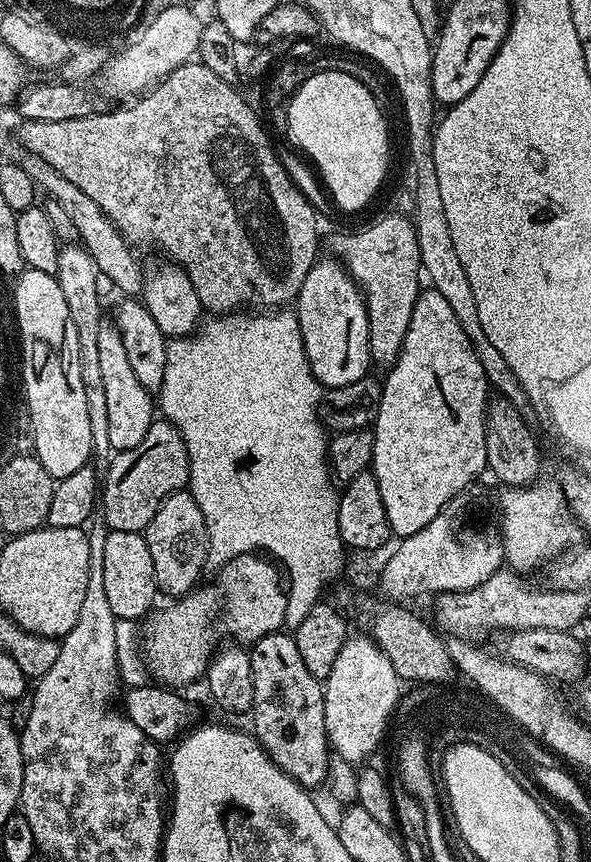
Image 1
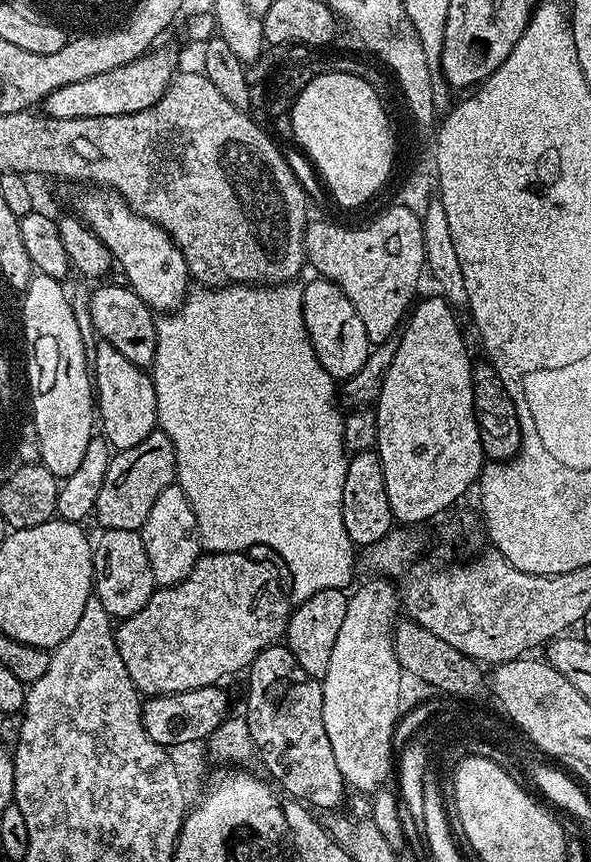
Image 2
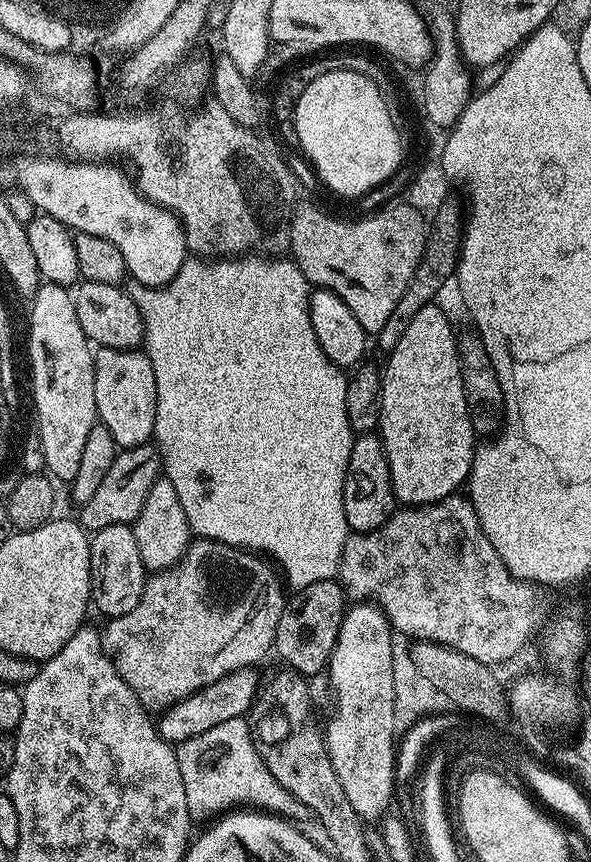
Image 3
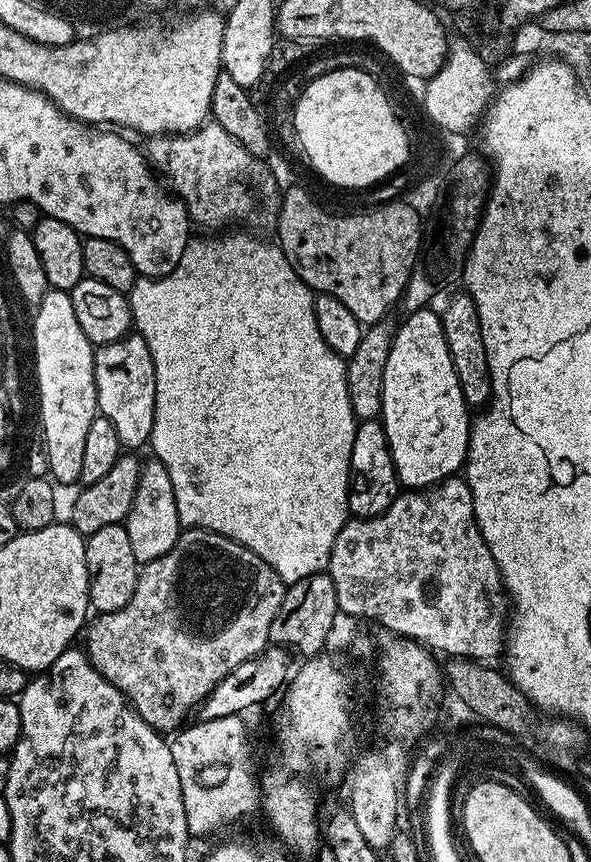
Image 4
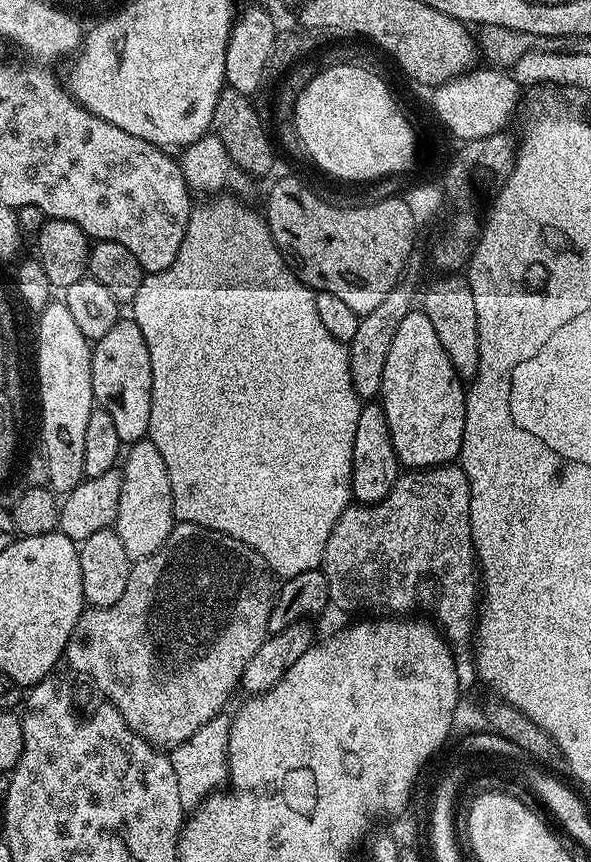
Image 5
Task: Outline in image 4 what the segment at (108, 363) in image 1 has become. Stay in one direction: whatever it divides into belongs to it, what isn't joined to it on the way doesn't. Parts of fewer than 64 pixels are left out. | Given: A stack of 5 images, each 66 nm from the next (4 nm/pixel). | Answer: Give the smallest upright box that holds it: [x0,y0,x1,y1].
[94,334,156,450]

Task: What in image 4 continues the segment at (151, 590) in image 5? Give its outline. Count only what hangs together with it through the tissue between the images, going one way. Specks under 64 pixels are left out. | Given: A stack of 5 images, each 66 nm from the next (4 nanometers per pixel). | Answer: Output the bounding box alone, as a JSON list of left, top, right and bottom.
[86,528,286,734]

